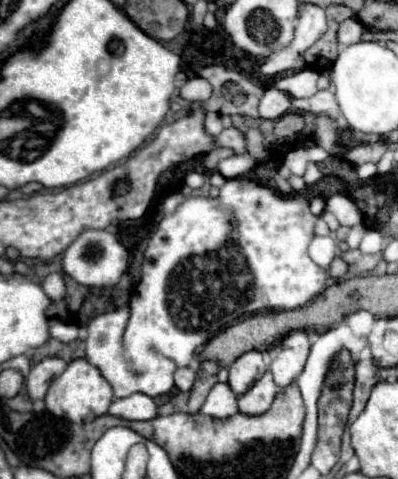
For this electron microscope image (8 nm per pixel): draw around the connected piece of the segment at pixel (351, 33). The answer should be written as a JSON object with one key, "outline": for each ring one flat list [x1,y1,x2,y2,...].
{"outline":[[349,18,345,22,341,22,339,32,337,32,337,40,341,46,349,46,361,40,361,34,365,32,365,24,357,18]]}

